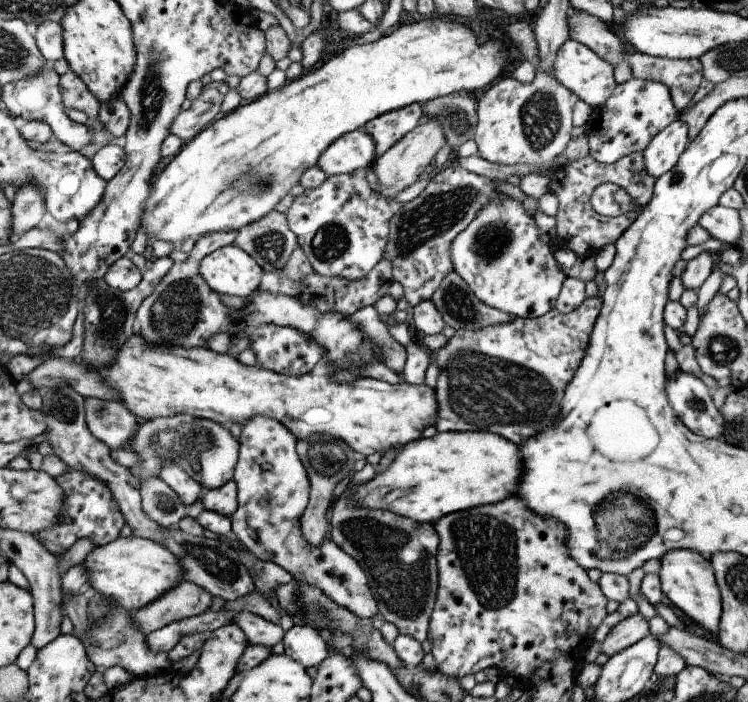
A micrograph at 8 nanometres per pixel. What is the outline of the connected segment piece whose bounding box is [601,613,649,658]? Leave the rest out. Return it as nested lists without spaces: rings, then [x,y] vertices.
[[[640,613],[634,614],[634,616],[622,620],[612,628],[604,642],[602,642],[601,653],[610,658],[614,654],[633,646],[648,634],[648,620]]]

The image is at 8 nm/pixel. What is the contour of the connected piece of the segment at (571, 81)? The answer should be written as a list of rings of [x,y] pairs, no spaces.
[[[570,38],[560,46],[560,50],[554,58],[554,76],[557,82],[568,88],[575,98],[586,102],[593,110],[602,107],[617,86],[615,66],[602,60],[590,48],[577,42],[574,38]]]

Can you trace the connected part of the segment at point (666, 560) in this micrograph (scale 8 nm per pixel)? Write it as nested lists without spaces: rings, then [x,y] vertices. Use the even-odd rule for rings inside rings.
[[[691,549],[670,550],[660,558],[661,590],[670,602],[686,616],[709,632],[718,634],[722,618],[722,600],[714,568],[708,555],[702,556]]]

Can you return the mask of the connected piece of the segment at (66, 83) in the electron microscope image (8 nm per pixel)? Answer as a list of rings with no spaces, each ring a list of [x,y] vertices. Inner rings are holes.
[[[72,70],[61,76],[60,89],[62,90],[62,101],[64,108],[84,112],[88,117],[88,126],[97,131],[104,129],[98,120],[98,112],[101,104],[92,96],[84,82],[80,80]]]

